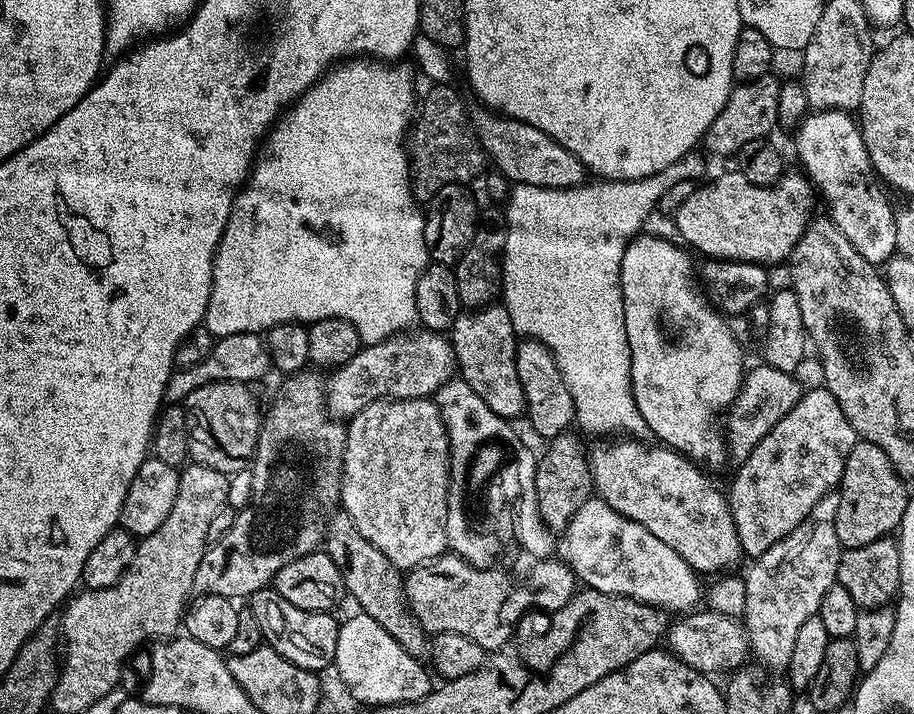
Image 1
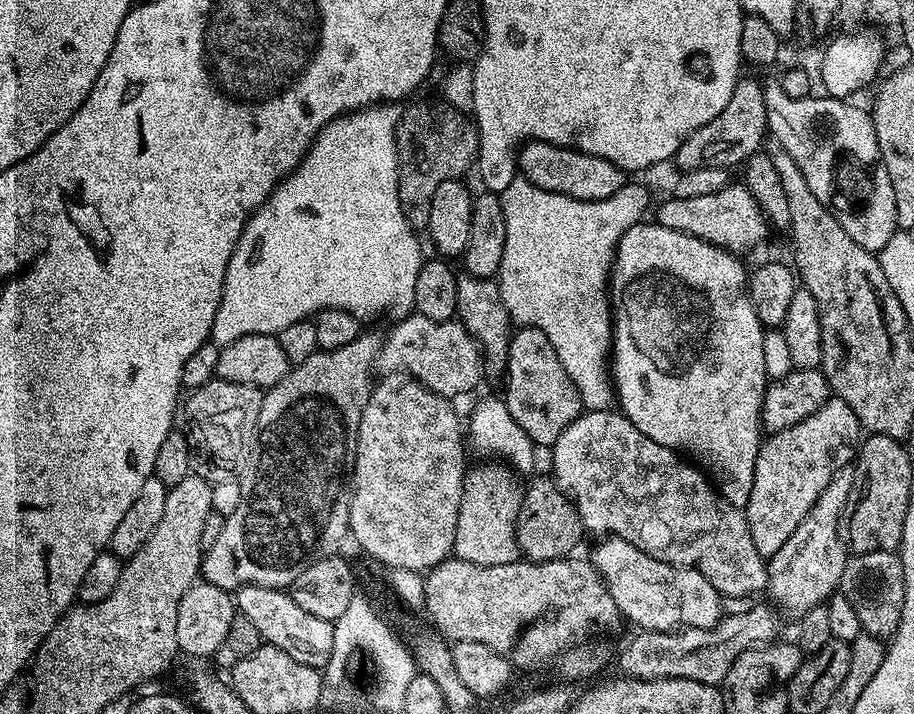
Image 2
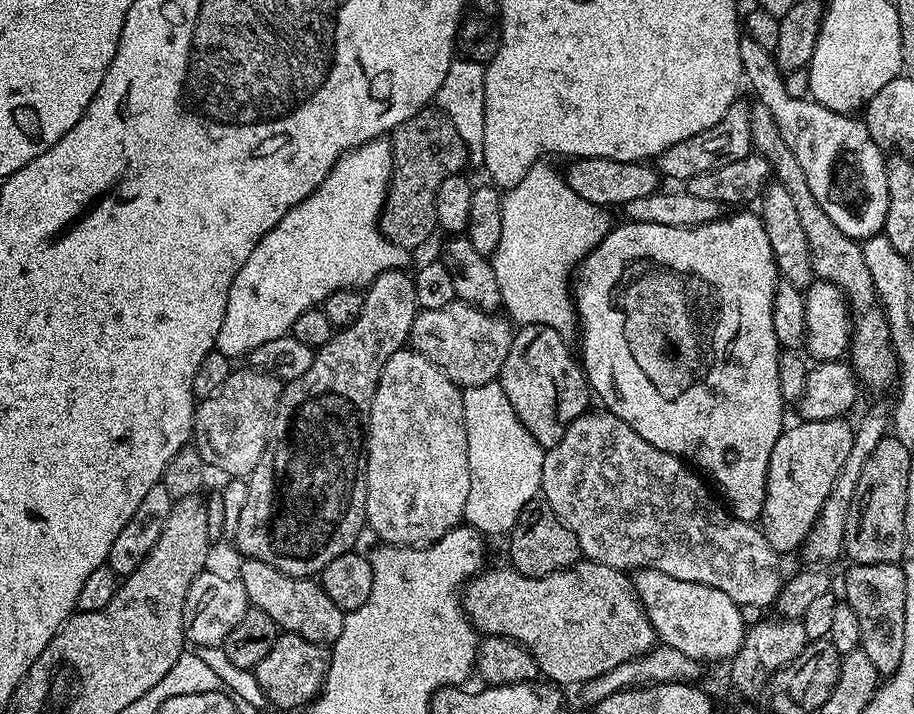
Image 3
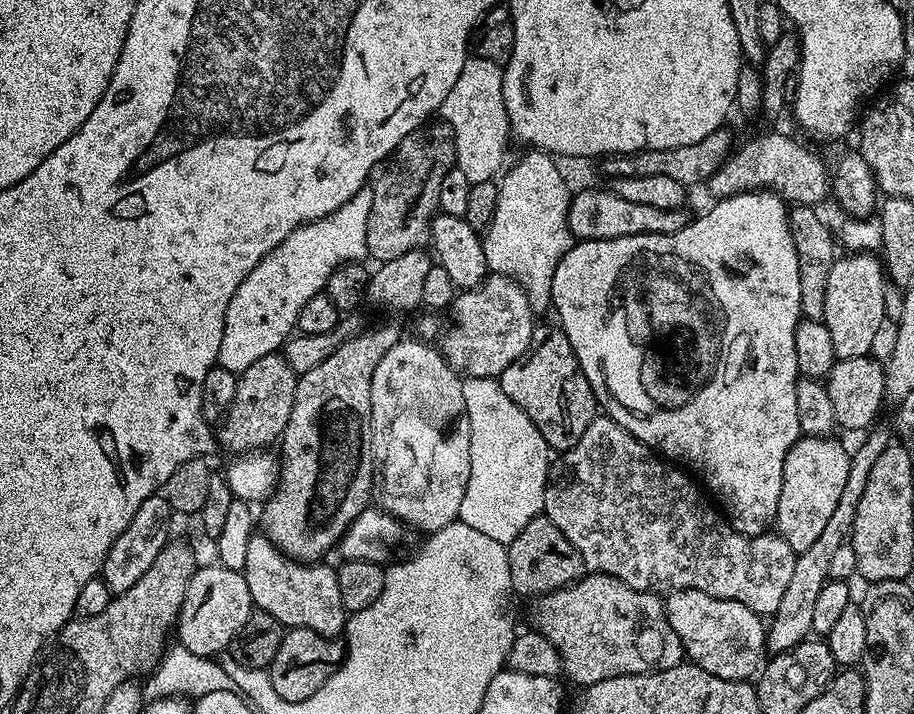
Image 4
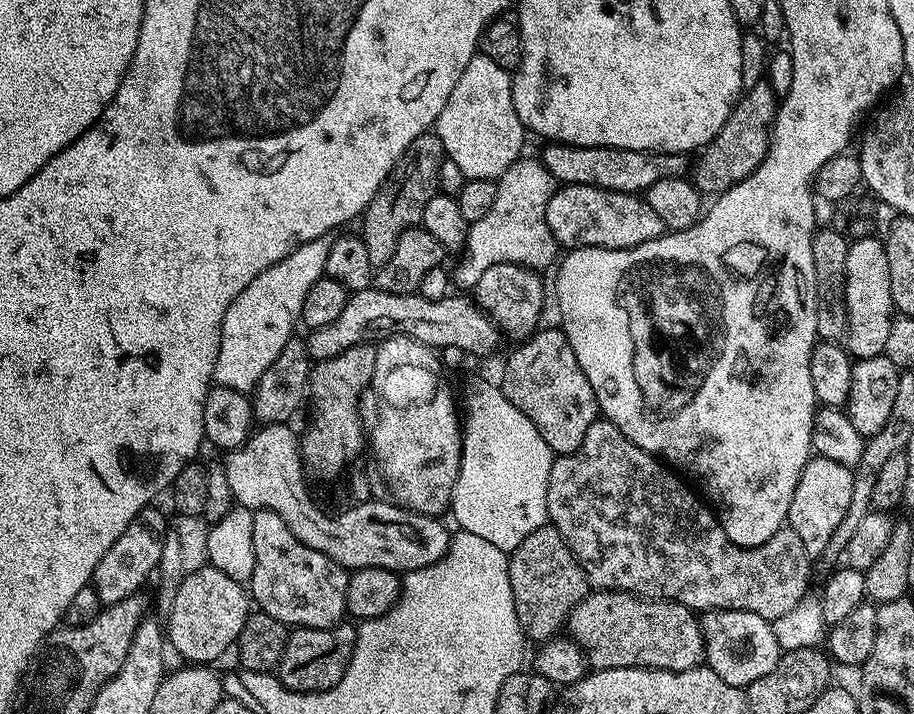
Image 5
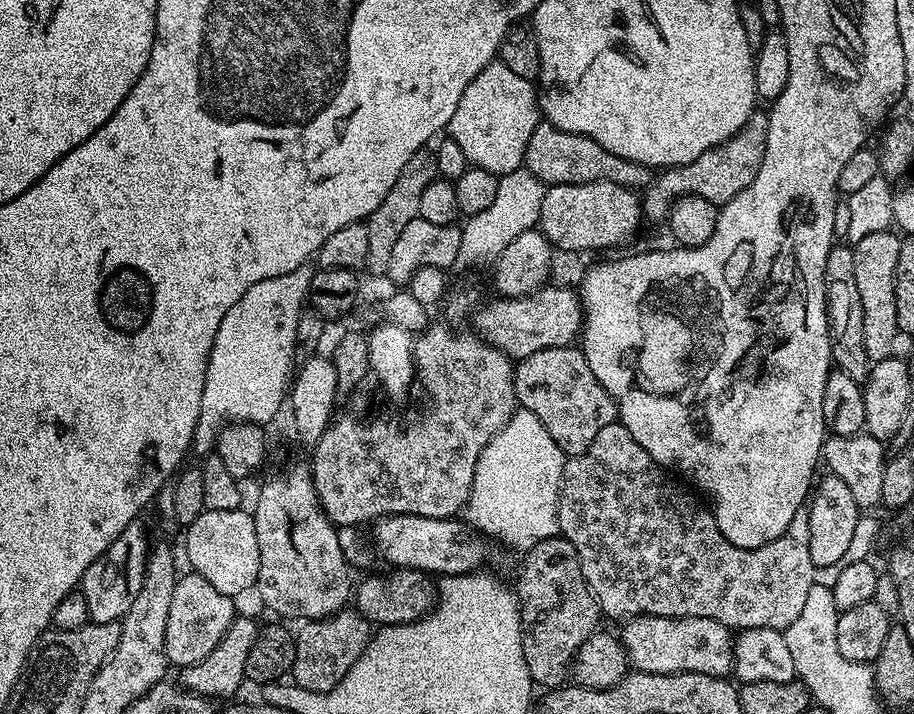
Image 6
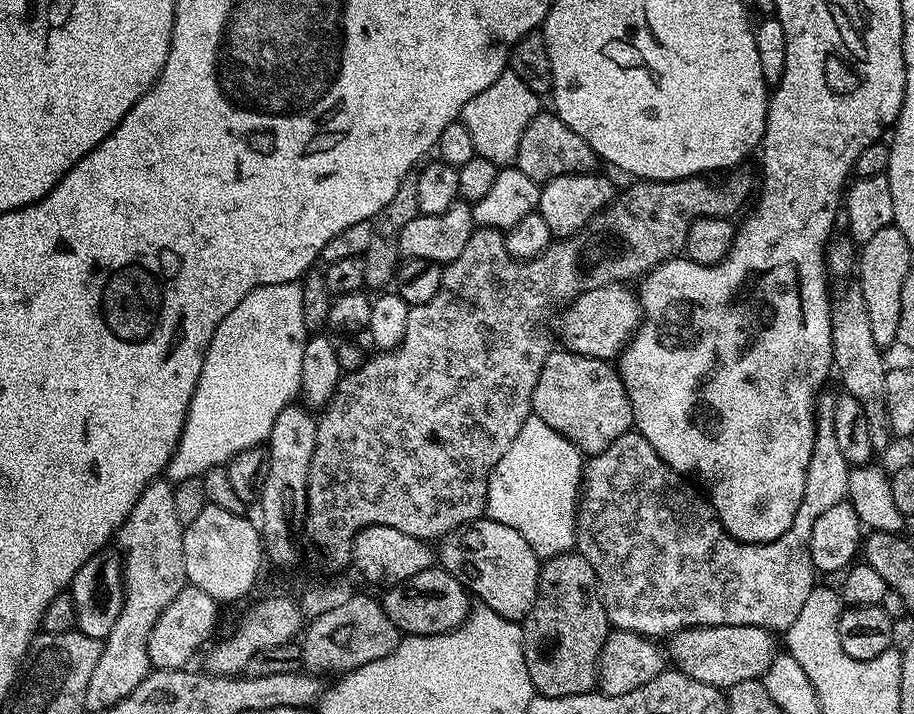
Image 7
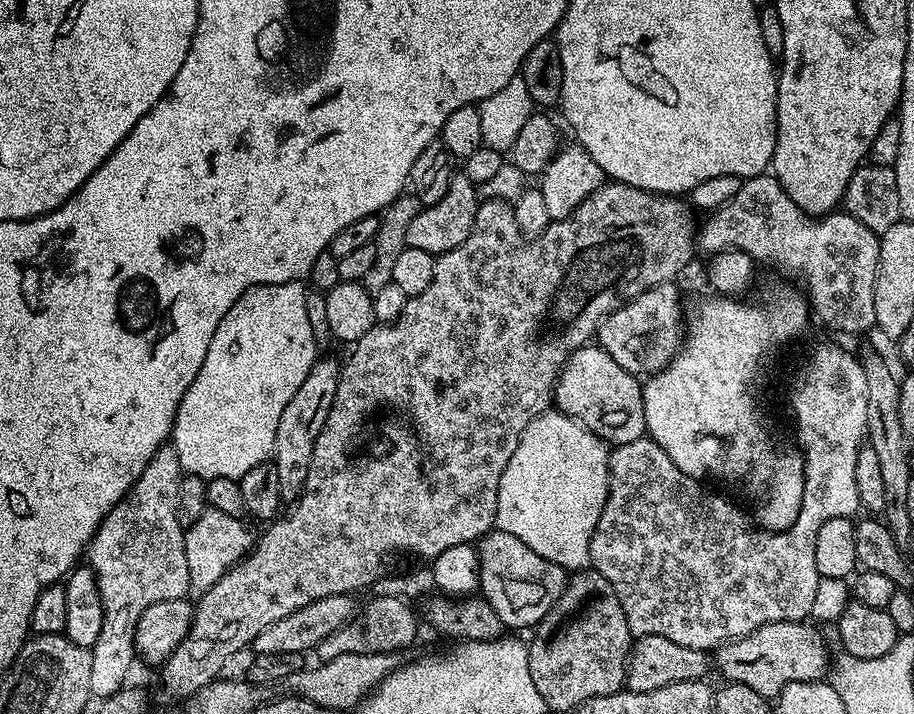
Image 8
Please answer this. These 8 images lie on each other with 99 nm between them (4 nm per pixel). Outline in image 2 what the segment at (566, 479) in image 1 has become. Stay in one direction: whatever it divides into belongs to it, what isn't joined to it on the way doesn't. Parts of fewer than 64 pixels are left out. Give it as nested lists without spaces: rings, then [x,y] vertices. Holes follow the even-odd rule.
[[[545,476],[538,477],[528,489],[523,489],[516,523],[516,538],[521,557],[534,564],[571,557],[575,553],[572,551],[579,546],[580,539],[586,536],[586,529],[580,521],[575,503],[568,493],[556,485],[555,479]]]

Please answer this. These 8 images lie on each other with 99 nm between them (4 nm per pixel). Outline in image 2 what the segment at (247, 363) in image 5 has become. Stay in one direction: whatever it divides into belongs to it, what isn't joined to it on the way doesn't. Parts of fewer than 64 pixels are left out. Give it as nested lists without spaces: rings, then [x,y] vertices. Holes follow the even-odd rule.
[[[396,102],[371,104],[369,108],[360,108],[357,112],[350,112],[347,116],[339,116],[332,120],[312,141],[308,147],[308,154],[300,161],[300,166],[289,172],[275,190],[268,196],[268,201],[261,208],[257,208],[248,217],[248,224],[242,230],[242,238],[238,238],[238,246],[230,258],[230,266],[226,270],[226,282],[222,290],[222,302],[218,306],[218,314],[214,318],[214,326],[210,339],[221,346],[234,342],[246,334],[266,334],[274,336],[290,322],[307,320],[315,317],[316,313],[327,308],[338,308],[354,313],[362,322],[368,322],[371,316],[380,316],[383,312],[392,311],[393,317],[403,318],[414,308],[414,282],[418,282],[418,270],[422,263],[420,256],[420,240],[408,219],[398,198],[398,174],[400,163],[396,153],[396,127],[400,121],[401,105]]]

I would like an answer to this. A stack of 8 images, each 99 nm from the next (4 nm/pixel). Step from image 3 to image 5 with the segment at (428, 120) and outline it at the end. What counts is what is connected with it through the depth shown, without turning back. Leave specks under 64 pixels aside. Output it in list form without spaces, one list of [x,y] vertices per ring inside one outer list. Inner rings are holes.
[[[435,131],[423,132],[418,138],[414,138],[414,142],[410,142],[410,146],[404,151],[378,194],[374,194],[374,198],[364,209],[362,235],[373,269],[381,268],[386,262],[390,262],[390,257],[398,246],[398,238],[402,238],[408,228],[415,228],[420,224],[422,210],[426,210],[426,202],[430,202],[430,198],[437,195],[440,187],[438,170],[442,170],[445,158],[443,144]]]

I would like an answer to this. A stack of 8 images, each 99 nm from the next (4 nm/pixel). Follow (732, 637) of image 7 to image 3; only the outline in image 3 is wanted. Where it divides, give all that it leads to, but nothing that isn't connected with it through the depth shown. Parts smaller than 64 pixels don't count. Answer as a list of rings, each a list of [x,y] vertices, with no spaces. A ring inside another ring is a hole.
[[[582,558],[577,564],[572,564],[568,568],[562,569],[560,572],[551,572],[545,576],[527,576],[521,572],[517,572],[511,566],[505,568],[492,568],[481,570],[465,583],[462,589],[462,603],[464,613],[467,614],[472,627],[477,633],[484,636],[504,636],[507,640],[513,640],[522,645],[522,647],[538,662],[540,667],[540,676],[545,681],[551,682],[557,686],[575,686],[577,684],[585,684],[590,678],[598,678],[602,674],[606,674],[610,670],[614,670],[616,666],[622,666],[624,662],[637,660],[639,656],[644,656],[651,648],[657,647],[658,637],[654,626],[650,622],[650,618],[646,614],[646,610],[641,606],[639,598],[636,596],[636,590],[631,579],[628,580],[623,571],[618,568],[611,568],[605,564],[599,564],[593,560]]]

